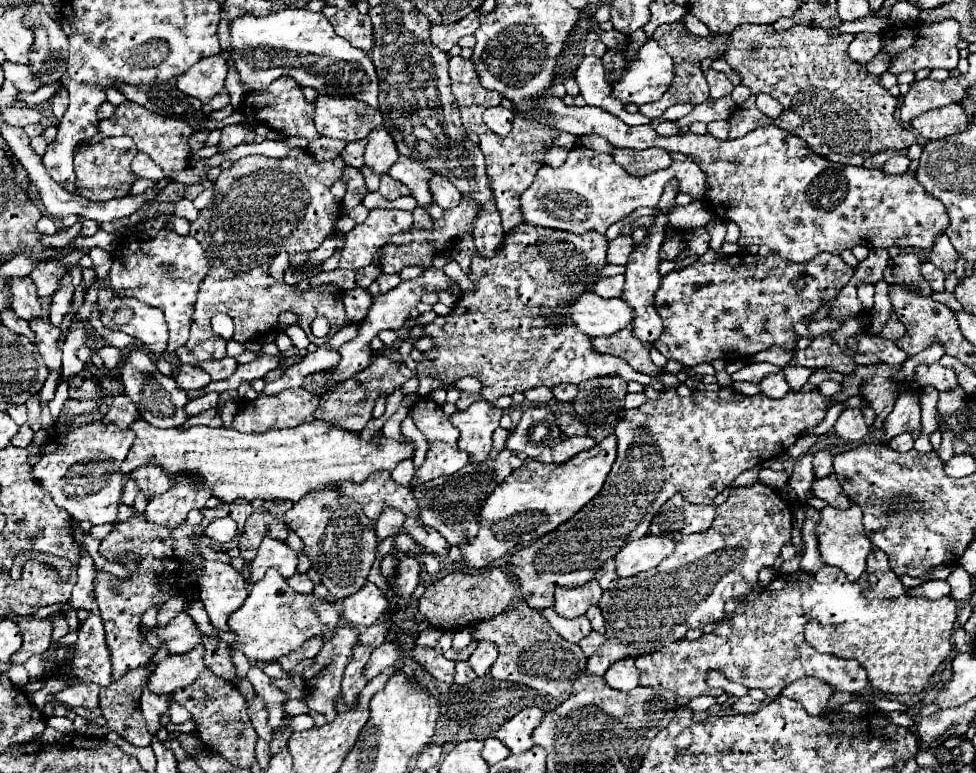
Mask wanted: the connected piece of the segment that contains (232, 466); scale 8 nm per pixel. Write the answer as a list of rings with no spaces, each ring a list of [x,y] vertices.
[[[136,419],[132,429],[136,439],[120,467],[124,475],[154,463],[166,469],[170,481],[176,475],[194,477],[196,483],[206,485],[222,503],[234,503],[236,499],[290,499],[298,503],[312,489],[324,489],[328,483],[342,483],[344,479],[360,483],[370,473],[392,471],[402,459],[414,455],[410,441],[382,437],[382,445],[378,447],[372,441],[362,441],[356,433],[330,427],[324,421],[302,423],[280,431],[240,433],[226,427],[158,429],[144,419]]]

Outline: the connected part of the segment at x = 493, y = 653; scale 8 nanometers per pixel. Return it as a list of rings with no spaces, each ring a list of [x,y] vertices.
[[[480,641],[478,647],[476,647],[476,651],[470,655],[468,665],[472,667],[472,671],[474,671],[478,677],[484,677],[484,675],[490,671],[492,663],[496,661],[496,657],[498,657],[496,645],[492,645],[490,641]]]

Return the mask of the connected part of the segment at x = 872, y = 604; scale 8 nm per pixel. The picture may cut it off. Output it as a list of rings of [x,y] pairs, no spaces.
[[[874,549],[868,557],[872,557],[872,573],[878,577],[878,583],[868,583],[868,589],[866,579],[850,583],[842,571],[834,567],[824,567],[816,573],[820,583],[828,583],[828,587],[850,587],[850,597],[862,599],[856,601],[852,621],[848,623],[822,625],[816,619],[808,621],[806,641],[818,649],[818,653],[860,661],[868,671],[868,681],[882,693],[918,695],[928,689],[932,675],[952,653],[952,631],[958,617],[958,603],[948,595],[940,599],[908,595],[908,589],[902,585],[898,575],[888,567],[884,551]]]

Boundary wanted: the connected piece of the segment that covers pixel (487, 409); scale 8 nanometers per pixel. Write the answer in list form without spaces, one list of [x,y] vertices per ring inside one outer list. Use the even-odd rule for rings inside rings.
[[[486,401],[472,403],[466,411],[452,415],[452,423],[460,429],[460,449],[470,453],[474,461],[484,461],[492,447],[492,433],[498,429],[504,409]]]

